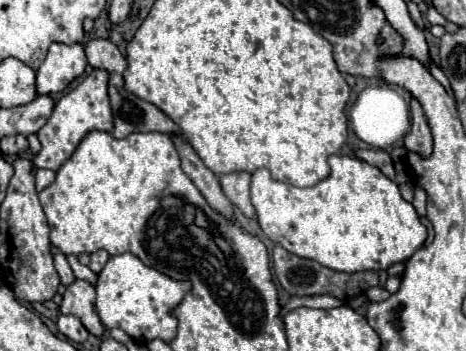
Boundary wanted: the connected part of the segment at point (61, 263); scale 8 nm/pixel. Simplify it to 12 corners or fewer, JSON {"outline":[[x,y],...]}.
{"outline":[[51,248],[55,268],[63,286],[73,284],[75,276],[67,258],[57,248]]}

